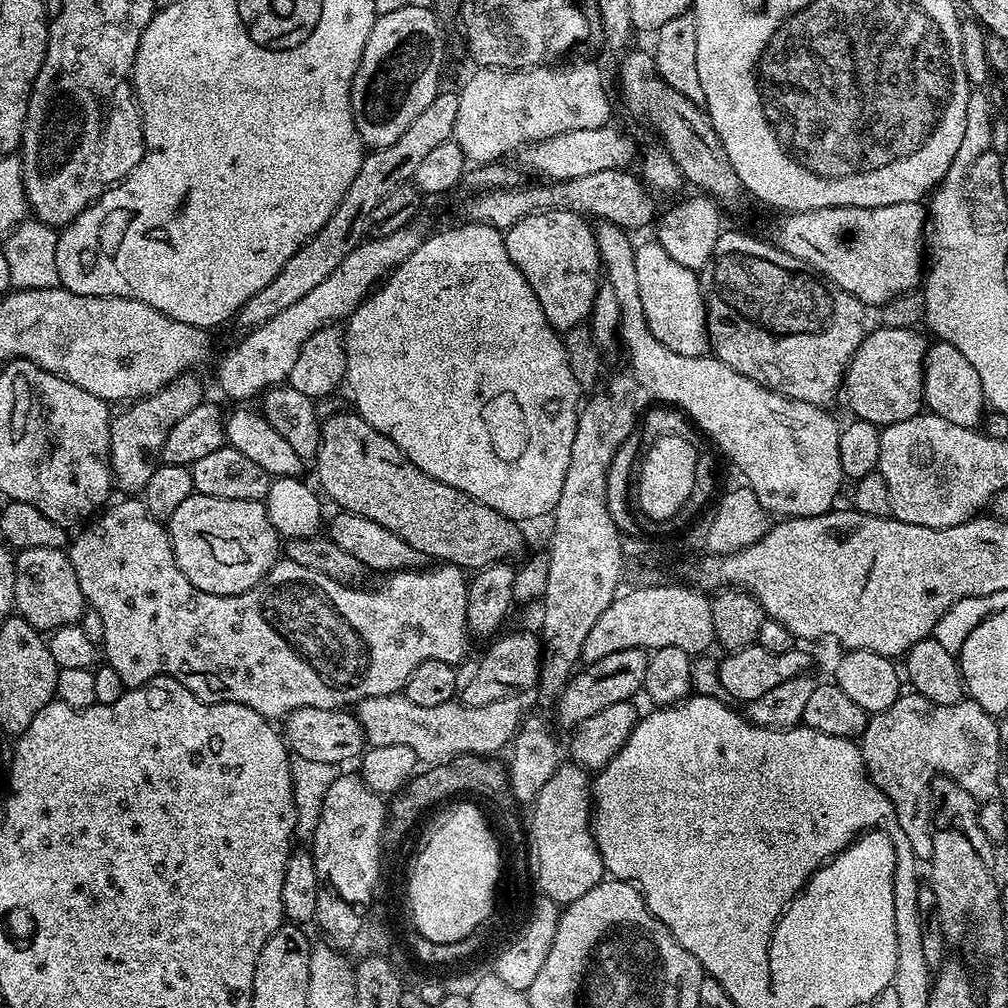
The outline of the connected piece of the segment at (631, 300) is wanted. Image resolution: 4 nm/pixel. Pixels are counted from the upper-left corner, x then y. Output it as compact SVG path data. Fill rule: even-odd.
M601 219L594 228L596 245L600 250L600 260L606 275L606 282L614 286L614 294L620 307L620 330L618 333L622 348L628 351L628 360L632 363L630 375L641 389L653 396L653 401L664 406L675 406L682 410L689 421L693 420L726 455L732 464L745 476L747 487L758 498L758 502L769 514L780 518L793 516L820 516L823 512L833 511L836 495L840 492L840 483L846 477L842 470L842 461L838 459L838 438L841 425L831 416L831 411L806 402L792 400L777 392L763 388L758 382L730 370L714 354L687 356L670 350L648 329L646 316L642 310L642 294L638 290L638 270L634 270L636 244L629 233L609 220Z

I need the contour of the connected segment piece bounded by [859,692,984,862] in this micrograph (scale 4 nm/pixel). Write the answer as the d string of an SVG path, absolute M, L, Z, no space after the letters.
M904 692L895 700L894 705L869 717L860 737L863 764L867 766L874 784L886 794L888 801L894 806L895 817L898 818L898 824L906 834L907 841L911 844L911 852L915 854L917 861L931 861L934 852L932 781L948 770L948 724L944 724L944 720L948 720L948 716L956 716L956 712L983 711L982 706L971 698L962 699L950 706L940 706L916 693Z

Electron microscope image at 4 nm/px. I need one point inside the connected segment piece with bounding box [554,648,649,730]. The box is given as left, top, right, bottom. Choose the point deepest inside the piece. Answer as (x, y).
(617, 677)

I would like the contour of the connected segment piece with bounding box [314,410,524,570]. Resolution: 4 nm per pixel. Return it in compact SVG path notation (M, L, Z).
M339 410L321 423L320 449L316 452L314 463L316 463L316 476L320 479L320 484L318 483L319 491L325 497L328 495L337 504L335 506L337 509L353 512L362 518L370 518L370 522L378 522L378 526L386 526L386 530L394 530L394 534L398 534L398 538L410 542L410 546L414 546L414 550L418 550L429 561L453 564L465 570L479 570L488 564L511 561L513 559L511 556L518 555L524 548L524 536L520 533L521 525L517 521L498 514L498 510L490 510L490 506L470 498L462 490L454 490L454 486L446 486L446 482L438 482L434 478L430 478L430 474L418 470L418 466L414 466L414 462L410 458L406 458L406 454L402 454L402 450L398 450L398 446L394 446L394 442L390 442L390 438L386 438L381 432L374 430L374 426L370 426L370 422L366 422L361 416L357 416L355 411Z

